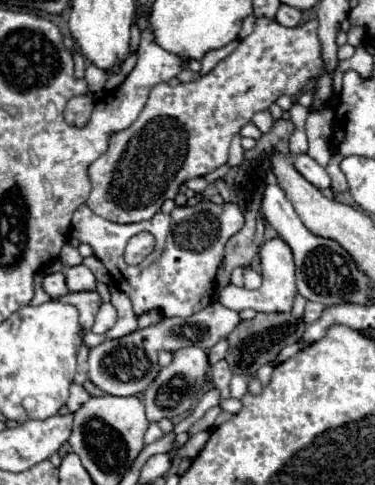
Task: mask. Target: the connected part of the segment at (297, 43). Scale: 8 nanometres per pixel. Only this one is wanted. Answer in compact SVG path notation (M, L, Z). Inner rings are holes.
M257 19L255 29L249 37L239 41L239 47L221 59L213 71L201 75L191 83L179 83L175 87L159 83L153 87L145 109L139 119L125 131L115 133L109 139L109 149L97 161L89 165L91 195L87 205L93 213L113 223L137 223L151 219L161 211L167 199L175 199L179 187L193 177L205 177L217 167L227 163L229 143L241 131L243 125L251 121L257 111L269 109L271 103L281 95L299 93L309 79L317 79L325 73L321 59L321 45L317 37L317 25L283 27L273 19Z

